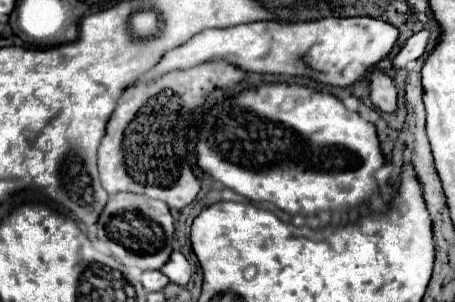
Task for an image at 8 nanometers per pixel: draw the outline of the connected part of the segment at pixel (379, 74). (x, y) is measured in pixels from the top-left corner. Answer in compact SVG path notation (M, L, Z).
M373 70L369 74L369 96L383 112L393 112L397 108L397 88L393 86L391 76L383 70Z

